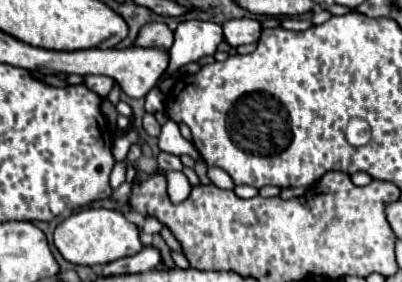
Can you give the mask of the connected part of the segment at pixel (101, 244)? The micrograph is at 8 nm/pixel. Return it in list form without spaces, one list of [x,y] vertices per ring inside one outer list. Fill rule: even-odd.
[[[89,208],[77,214],[71,214],[55,228],[53,244],[57,246],[57,250],[67,262],[81,264],[81,266],[107,264],[107,262],[137,254],[143,248],[137,226],[129,222],[121,212],[105,210],[105,208]]]

